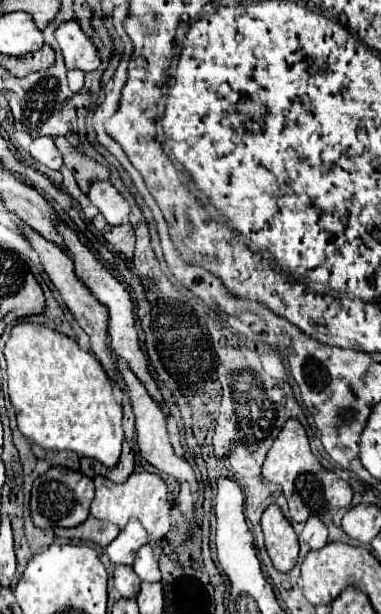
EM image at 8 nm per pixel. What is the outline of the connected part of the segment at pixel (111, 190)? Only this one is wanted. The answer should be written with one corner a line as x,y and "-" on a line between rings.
94,182
88,192
88,200
100,210
110,226
120,226
128,222
130,204
118,194
118,190
110,182

